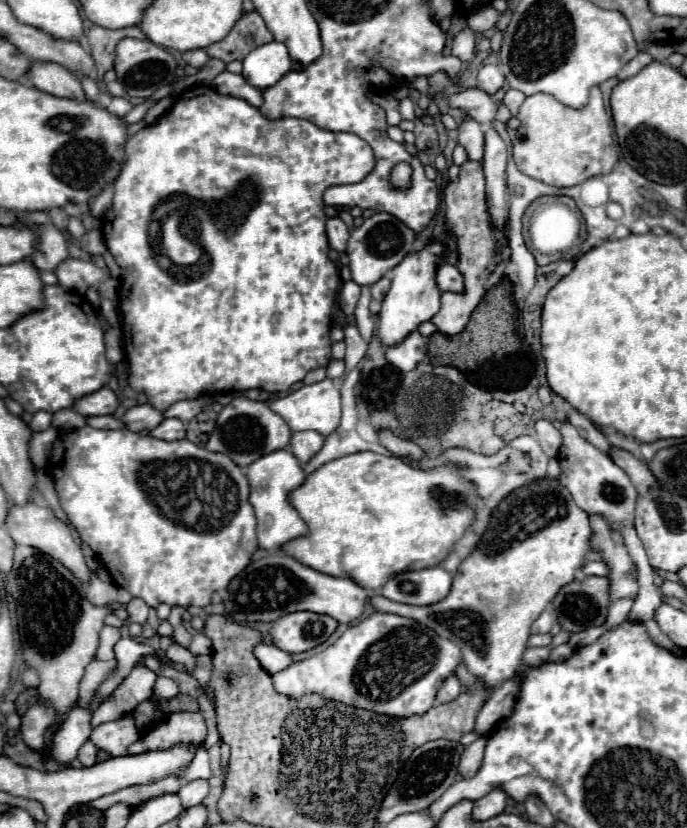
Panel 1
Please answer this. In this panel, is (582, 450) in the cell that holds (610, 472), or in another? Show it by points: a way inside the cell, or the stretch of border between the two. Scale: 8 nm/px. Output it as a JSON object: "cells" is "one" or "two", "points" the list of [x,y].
{"cells":"one","points":[[596,459]]}

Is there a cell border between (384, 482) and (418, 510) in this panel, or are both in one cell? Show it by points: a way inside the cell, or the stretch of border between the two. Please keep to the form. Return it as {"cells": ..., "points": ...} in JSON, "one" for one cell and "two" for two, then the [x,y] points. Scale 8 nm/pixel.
{"cells":"one","points":[[403,495]]}

